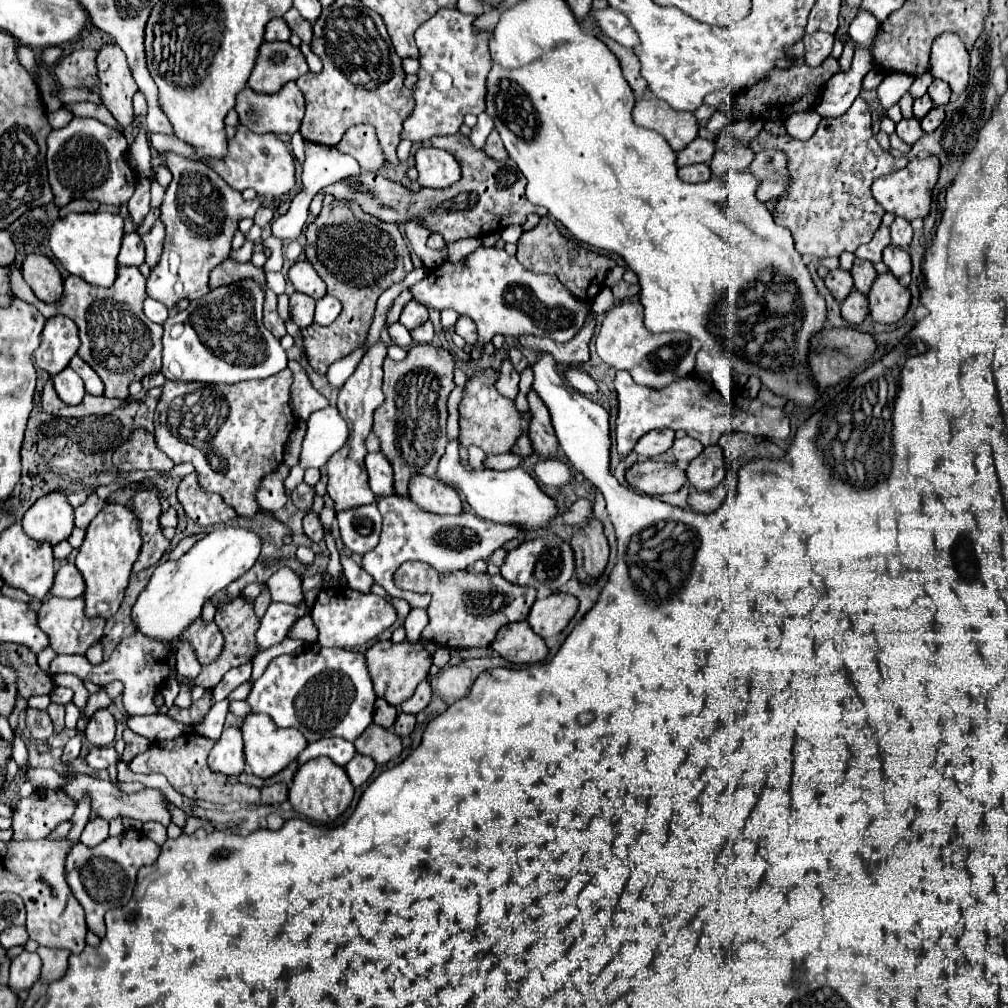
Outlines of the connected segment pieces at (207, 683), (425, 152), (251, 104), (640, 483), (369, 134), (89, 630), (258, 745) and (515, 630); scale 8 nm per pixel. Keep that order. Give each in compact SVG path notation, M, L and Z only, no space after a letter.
M233 599L231 603L221 605L221 607L217 609L217 615L215 615L215 625L219 627L219 631L223 631L223 639L225 639L223 649L221 649L221 655L219 655L219 659L211 661L211 665L203 665L201 673L189 683L189 691L193 691L195 687L213 689L229 669L247 663L247 661L253 659L255 653L257 653L257 651L255 651L255 631L259 629L259 619L257 619L255 613L253 613L253 603L251 603L251 601Z
M423 147L415 153L415 167L419 171L421 187L445 189L461 179L461 167L455 157L437 147Z
M295 81L287 83L279 93L273 93L273 95L255 93L251 87L245 87L237 95L235 111L239 115L239 123L249 127L253 133L277 133L277 135L289 133L289 135L293 135L301 125L301 117L305 111L305 99L303 99L301 91L297 89Z
M639 461L625 473L627 483L645 495L677 493L685 483L687 475L675 463L665 461Z
M371 125L349 127L335 147L341 153L355 157L365 171L377 171L383 165L383 153L379 151L379 141Z
M49 597L47 601L41 603L39 607L39 627L49 635L51 649L55 653L65 653L65 655L85 655L85 651L101 639L105 619L93 617L89 619L85 615L85 599L75 597L75 599L63 599L63 597Z
M255 713L247 715L241 731L243 731L243 743L245 743L245 761L251 769L251 773L257 777L263 777L263 779L279 773L283 767L287 767L291 761L295 761L297 755L307 747L307 741L303 739L303 735L299 735L299 731L275 727L271 717L267 717L267 715L255 715Z
M527 621L511 623L499 629L497 641L491 645L503 659L517 663L517 665L531 665L545 661L549 649L545 641L533 633Z

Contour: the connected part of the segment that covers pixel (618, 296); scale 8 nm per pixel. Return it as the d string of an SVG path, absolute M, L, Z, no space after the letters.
M619 281L617 285L613 285L613 297L615 297L617 303L621 303L625 299L631 299L635 295L639 295L639 285L629 285L625 281Z

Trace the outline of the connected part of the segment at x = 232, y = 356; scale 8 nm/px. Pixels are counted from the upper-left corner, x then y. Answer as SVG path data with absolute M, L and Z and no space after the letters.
M255 281L217 287L189 303L187 309L171 315L163 329L163 369L169 381L199 381L213 385L235 385L251 379L267 379L287 367L287 355L279 339L263 327L263 293Z

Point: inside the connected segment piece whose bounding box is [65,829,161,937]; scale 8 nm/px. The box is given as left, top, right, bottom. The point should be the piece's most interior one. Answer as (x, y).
(102, 877)

